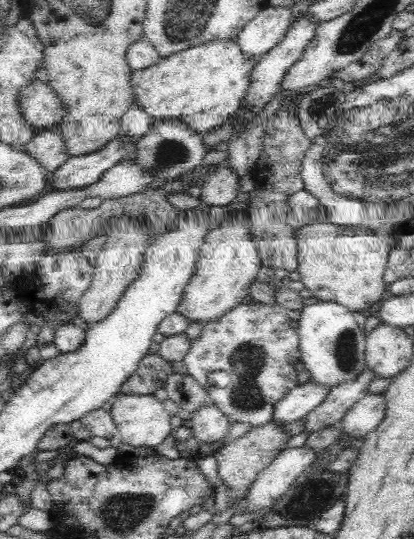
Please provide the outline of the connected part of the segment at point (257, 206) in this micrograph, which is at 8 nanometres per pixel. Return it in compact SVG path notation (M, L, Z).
M297 94L289 96L283 102L281 110L275 116L271 116L271 122L265 130L263 151L253 168L255 188L250 192L251 204L246 211L250 218L250 230L253 230L253 241L261 257L261 266L283 268L291 272L294 277L298 272L299 255L297 255L297 239L293 229L285 223L286 216L290 215L286 200L291 194L304 189L300 176L301 162L313 142L304 135L296 116L287 113L289 104L296 96Z

